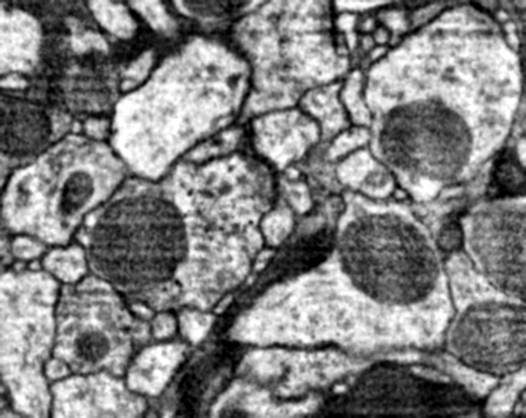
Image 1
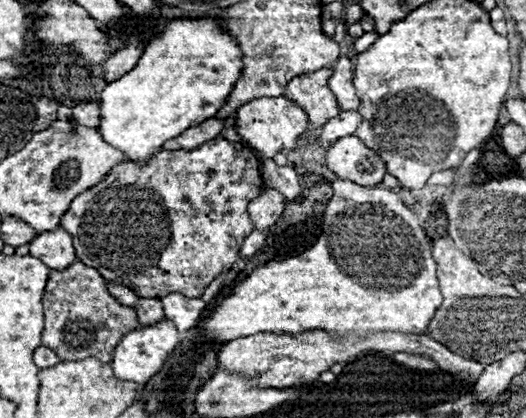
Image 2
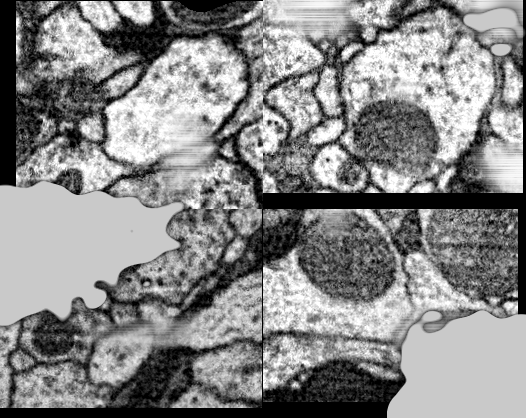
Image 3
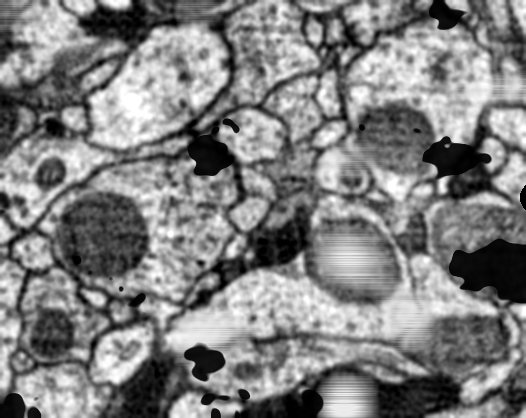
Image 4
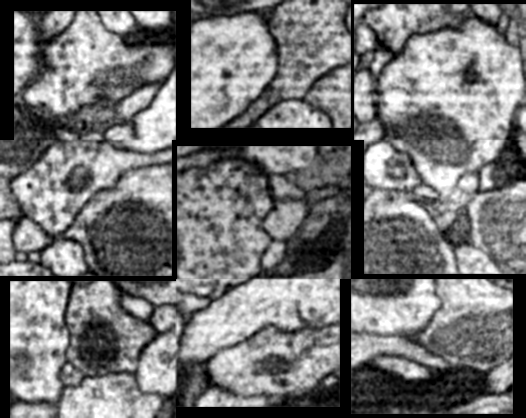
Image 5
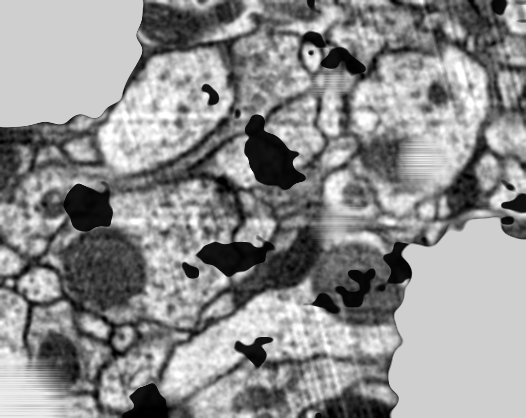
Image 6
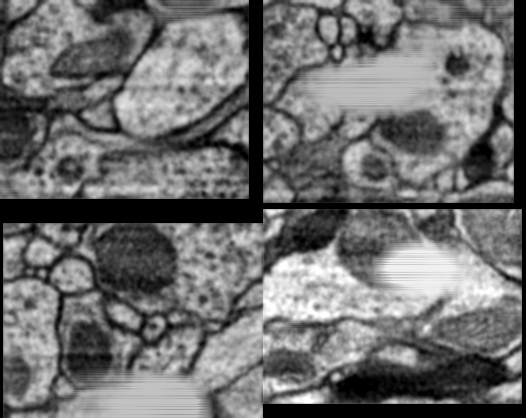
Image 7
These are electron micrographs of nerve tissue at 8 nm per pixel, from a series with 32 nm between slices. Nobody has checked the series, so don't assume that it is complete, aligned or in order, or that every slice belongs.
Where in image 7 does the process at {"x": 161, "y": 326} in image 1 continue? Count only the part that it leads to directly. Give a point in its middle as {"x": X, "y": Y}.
{"x": 155, "y": 325}

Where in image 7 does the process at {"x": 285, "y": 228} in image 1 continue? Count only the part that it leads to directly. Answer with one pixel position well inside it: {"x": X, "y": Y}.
{"x": 276, "y": 197}

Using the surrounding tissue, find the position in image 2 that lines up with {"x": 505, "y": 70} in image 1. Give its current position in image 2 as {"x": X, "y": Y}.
{"x": 493, "y": 58}

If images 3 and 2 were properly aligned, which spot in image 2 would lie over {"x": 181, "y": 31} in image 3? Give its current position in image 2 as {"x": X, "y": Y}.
{"x": 176, "y": 13}

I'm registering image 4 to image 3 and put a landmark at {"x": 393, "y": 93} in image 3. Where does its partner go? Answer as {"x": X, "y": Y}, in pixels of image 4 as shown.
{"x": 393, "y": 96}

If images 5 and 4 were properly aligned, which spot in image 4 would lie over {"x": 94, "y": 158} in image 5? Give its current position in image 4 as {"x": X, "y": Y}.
{"x": 67, "y": 151}

